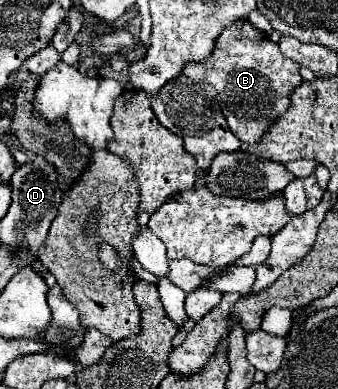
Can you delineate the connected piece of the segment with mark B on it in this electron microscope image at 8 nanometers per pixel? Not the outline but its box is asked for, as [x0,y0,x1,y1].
[184,21,304,147]

